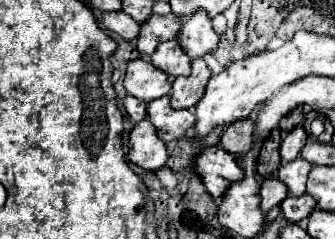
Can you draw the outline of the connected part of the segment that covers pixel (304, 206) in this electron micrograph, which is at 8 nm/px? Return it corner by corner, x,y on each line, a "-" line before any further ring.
308,193
300,197
286,197
282,201
282,213
290,223
300,223
314,211
314,207
316,207
316,201

